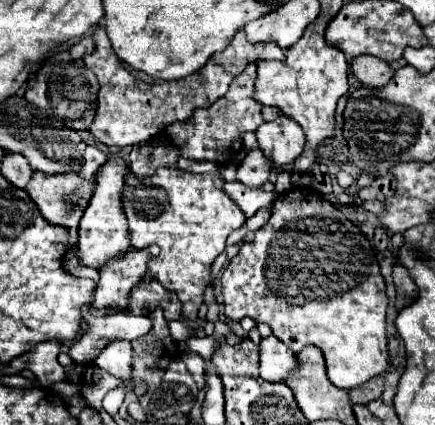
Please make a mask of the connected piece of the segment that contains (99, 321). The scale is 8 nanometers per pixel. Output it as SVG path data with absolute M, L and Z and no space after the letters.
M91 312L87 322L89 332L85 332L81 340L77 340L67 352L75 364L91 364L105 344L115 340L135 340L153 328L147 316L133 314Z

